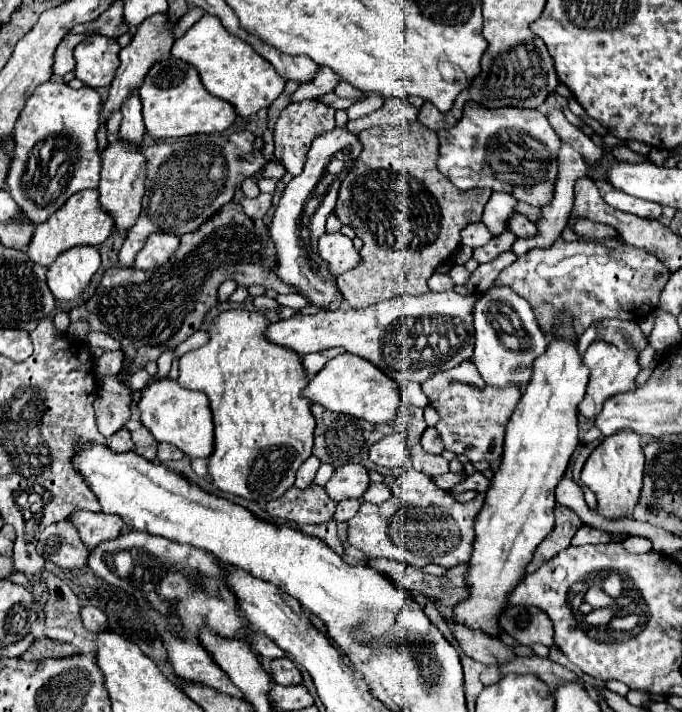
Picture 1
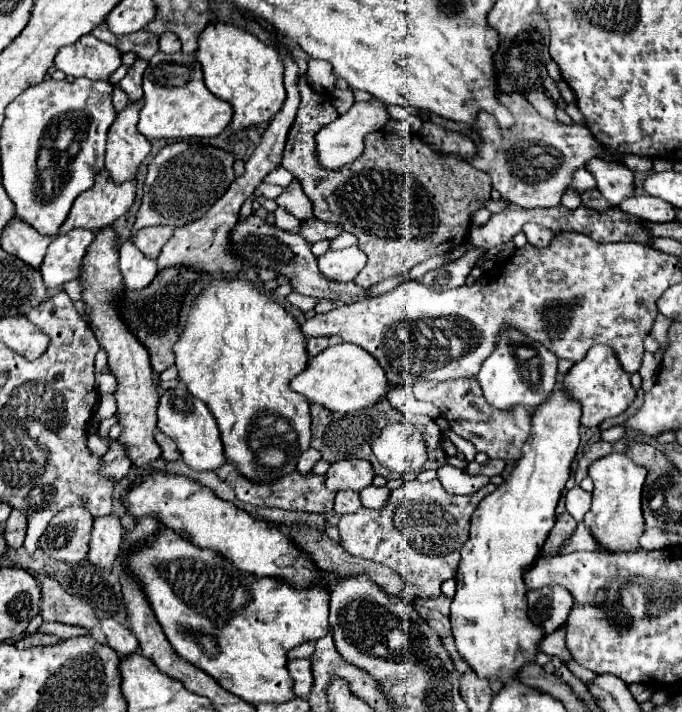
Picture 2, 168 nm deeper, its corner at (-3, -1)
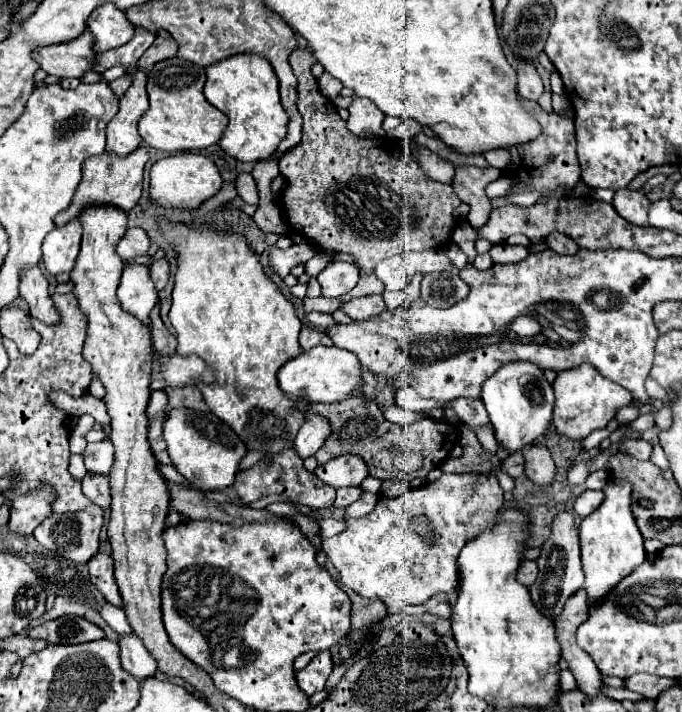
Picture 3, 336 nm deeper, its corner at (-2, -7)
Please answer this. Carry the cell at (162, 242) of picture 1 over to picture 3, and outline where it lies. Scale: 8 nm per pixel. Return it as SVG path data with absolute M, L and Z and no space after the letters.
M129 228L123 238L119 240L117 244L117 254L123 258L123 260L131 260L131 258L137 258L137 256L145 256L149 250L149 238L145 234L143 228Z

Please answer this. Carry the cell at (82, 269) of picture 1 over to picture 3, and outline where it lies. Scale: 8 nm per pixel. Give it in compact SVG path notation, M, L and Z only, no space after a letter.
M71 220L65 226L53 228L43 242L43 266L53 276L59 272L71 272L81 244L81 224Z

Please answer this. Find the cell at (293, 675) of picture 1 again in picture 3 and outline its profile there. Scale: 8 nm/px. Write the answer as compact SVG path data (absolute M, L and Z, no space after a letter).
M329 650L319 652L319 654L309 662L307 668L303 668L301 672L297 672L299 688L303 688L303 692L309 694L309 696L313 696L315 692L323 690L329 674L331 674L331 668L333 668L331 652L329 652Z

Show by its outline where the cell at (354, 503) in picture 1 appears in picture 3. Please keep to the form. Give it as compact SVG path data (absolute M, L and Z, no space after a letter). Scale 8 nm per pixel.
M349 486L349 488L337 488L337 500L335 506L337 508L347 508L351 502L355 502L359 496L363 494L361 486Z

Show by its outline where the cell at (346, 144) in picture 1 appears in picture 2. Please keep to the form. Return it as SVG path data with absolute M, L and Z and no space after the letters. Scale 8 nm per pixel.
M380 100L354 102L354 106L342 114L338 120L330 122L316 134L316 160L324 170L340 170L354 160L358 160L364 152L364 136L376 130L382 130L388 120L386 106Z

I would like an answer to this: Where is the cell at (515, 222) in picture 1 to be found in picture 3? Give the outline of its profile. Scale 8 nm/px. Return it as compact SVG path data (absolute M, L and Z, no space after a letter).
M561 232L551 234L551 238L547 238L547 244L549 244L549 248L555 250L557 254L569 254L569 256L573 256L573 254L579 252L579 246L577 246L569 236L565 236L565 234L561 234Z

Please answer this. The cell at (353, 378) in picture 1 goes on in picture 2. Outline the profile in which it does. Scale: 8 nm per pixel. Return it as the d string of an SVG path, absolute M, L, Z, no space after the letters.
M342 342L340 346L326 348L320 356L310 358L306 372L292 380L292 390L306 396L314 404L322 404L332 412L354 412L362 408L372 408L388 394L388 380L380 364L356 344Z

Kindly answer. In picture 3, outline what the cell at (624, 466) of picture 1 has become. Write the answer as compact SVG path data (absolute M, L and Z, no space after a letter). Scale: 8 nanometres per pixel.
M609 480L603 492L605 492L603 504L593 514L589 514L579 526L581 562L585 572L583 588L587 590L591 606L603 602L603 598L645 560L643 536L639 534L639 528L635 526L631 514L631 484L629 482L615 484Z

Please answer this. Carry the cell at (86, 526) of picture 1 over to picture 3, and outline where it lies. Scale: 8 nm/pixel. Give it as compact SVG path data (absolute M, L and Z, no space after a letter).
M95 554L95 558L91 558L87 562L87 566L89 566L91 584L105 596L105 600L109 604L123 608L123 600L121 600L119 588L113 578L113 570L111 570L111 556L109 554Z

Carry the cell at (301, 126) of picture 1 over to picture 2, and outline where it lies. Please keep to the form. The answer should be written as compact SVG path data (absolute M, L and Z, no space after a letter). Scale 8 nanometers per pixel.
M306 76L298 80L298 90L300 90L300 106L298 106L296 120L286 138L282 166L300 180L306 196L314 204L316 218L334 222L358 238L358 246L368 256L368 264L354 278L358 286L370 288L372 284L378 284L380 280L392 274L408 274L412 266L434 256L444 256L452 252L454 248L460 248L468 240L474 212L484 208L484 204L490 200L492 186L488 184L488 178L484 176L484 172L472 168L470 164L464 164L464 160L456 158L454 154L442 154L442 152L432 150L416 134L402 136L402 134L384 132L384 130L370 132L366 136L364 156L360 156L356 164L350 164L348 168L342 168L340 172L324 172L316 164L316 158L314 158L314 134L322 126L337 119L339 114L330 104L332 102L327 99L326 94L318 94L308 86Z

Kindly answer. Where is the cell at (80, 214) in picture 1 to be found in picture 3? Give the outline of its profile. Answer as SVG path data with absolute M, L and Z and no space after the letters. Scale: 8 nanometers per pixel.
M139 146L135 152L131 152L127 156L117 156L117 154L111 154L105 150L103 154L87 158L87 162L83 162L83 178L79 182L75 198L67 210L57 214L55 224L63 226L71 218L77 218L79 210L83 210L83 206L87 206L87 204L113 204L113 206L119 206L123 212L129 212L141 196L143 166L147 164L147 160L149 160L149 154L147 154L145 146Z

